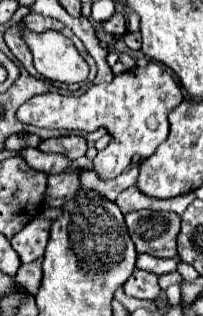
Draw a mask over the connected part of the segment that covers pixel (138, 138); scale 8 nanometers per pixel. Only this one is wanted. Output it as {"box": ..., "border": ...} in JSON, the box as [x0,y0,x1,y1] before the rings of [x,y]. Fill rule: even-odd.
{"box":[18,61,184,179],"border":[[[150,61],[148,67],[128,69],[114,77],[112,83],[92,85],[82,95],[60,95],[58,91],[34,95],[18,109],[18,119],[28,125],[48,129],[64,129],[78,133],[90,133],[106,127],[112,135],[110,145],[96,155],[94,173],[100,179],[114,179],[126,171],[132,155],[148,159],[158,145],[168,137],[168,113],[184,101],[182,91],[174,77],[162,69],[160,63]]]}

